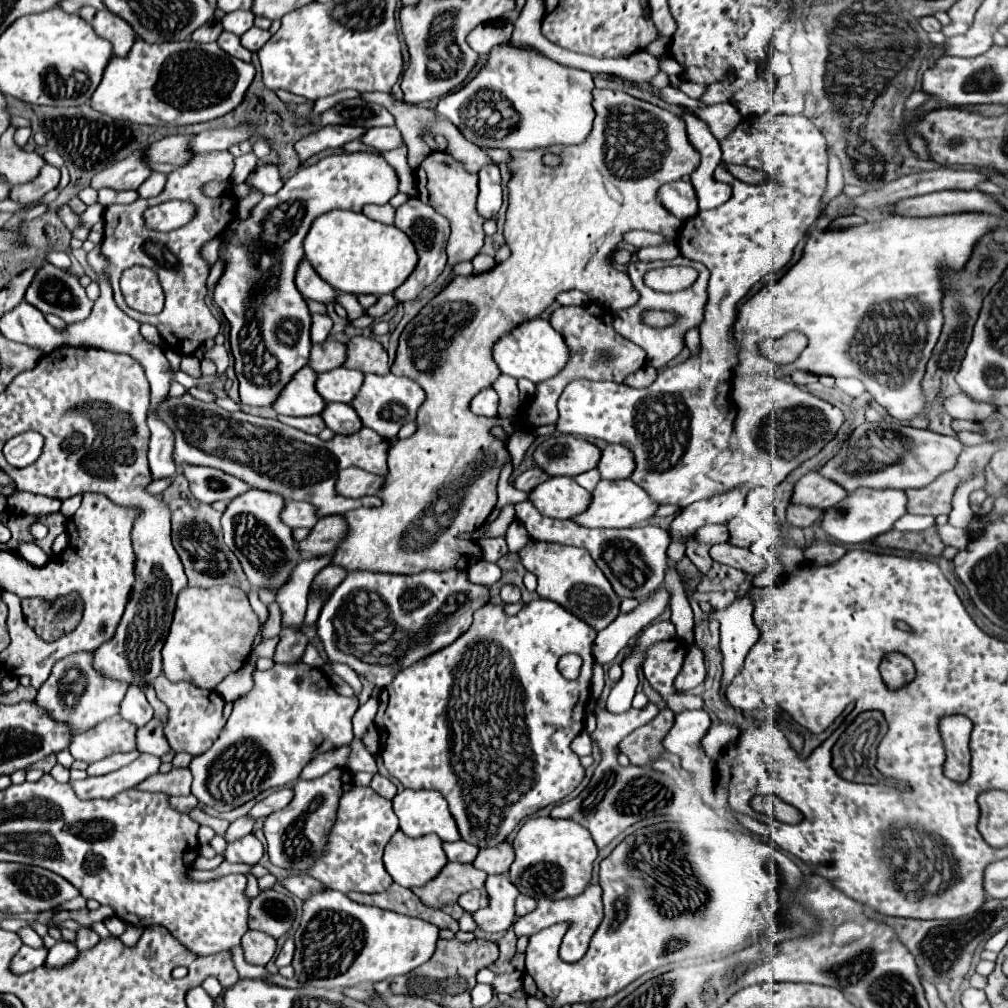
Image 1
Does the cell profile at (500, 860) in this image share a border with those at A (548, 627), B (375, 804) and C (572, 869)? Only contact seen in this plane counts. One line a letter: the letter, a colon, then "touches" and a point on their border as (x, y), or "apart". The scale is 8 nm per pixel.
A: touches (493, 845)
B: apart
C: touches (514, 857)

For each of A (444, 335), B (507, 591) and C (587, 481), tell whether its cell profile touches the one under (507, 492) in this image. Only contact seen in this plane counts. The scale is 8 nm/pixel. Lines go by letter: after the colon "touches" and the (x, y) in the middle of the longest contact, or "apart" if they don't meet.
A: touches (497, 483)
B: apart
C: apart

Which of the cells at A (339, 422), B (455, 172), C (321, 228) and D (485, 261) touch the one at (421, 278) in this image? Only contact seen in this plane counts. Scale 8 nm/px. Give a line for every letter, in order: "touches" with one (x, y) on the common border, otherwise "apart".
A: apart
B: touches (445, 218)
C: touches (416, 253)
D: apart

